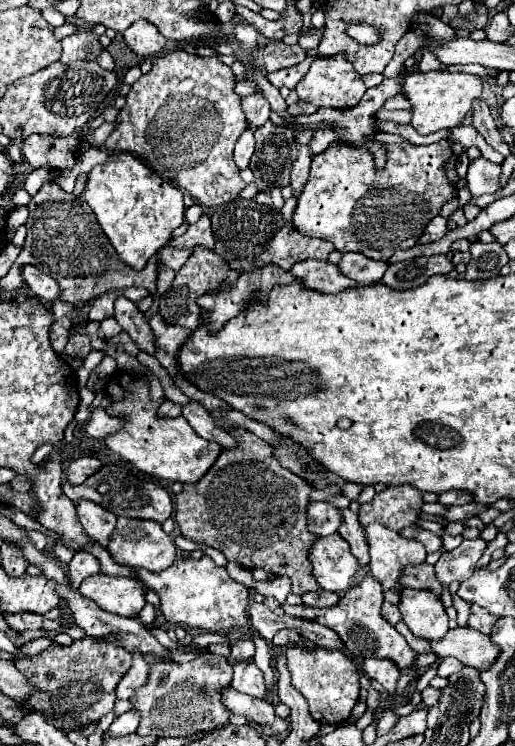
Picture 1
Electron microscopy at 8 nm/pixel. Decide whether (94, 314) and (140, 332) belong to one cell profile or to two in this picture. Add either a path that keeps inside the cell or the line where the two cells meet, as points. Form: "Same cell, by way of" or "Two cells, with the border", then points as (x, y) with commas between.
Two cells, with the border (114, 317), (114, 305), (116, 299), (118, 298), (119, 292)

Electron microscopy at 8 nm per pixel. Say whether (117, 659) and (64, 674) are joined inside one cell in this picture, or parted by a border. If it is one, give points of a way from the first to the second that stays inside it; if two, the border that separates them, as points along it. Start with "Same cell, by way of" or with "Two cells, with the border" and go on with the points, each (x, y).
Same cell, by way of (91, 674)

